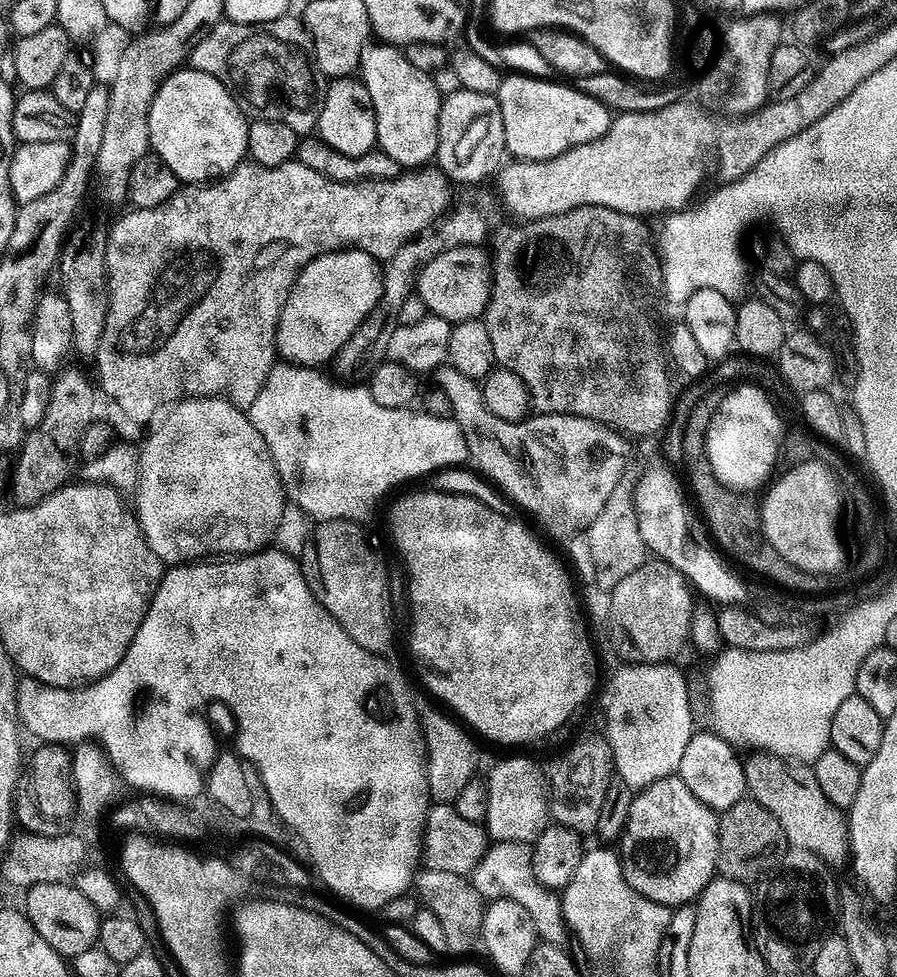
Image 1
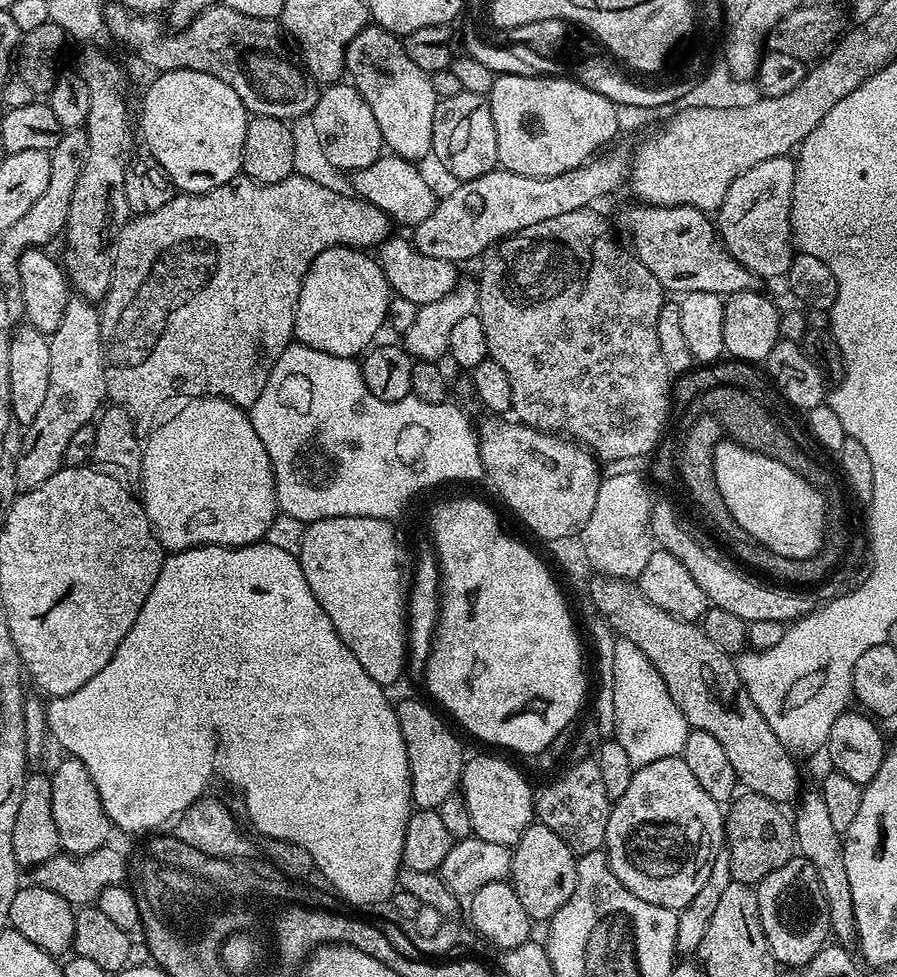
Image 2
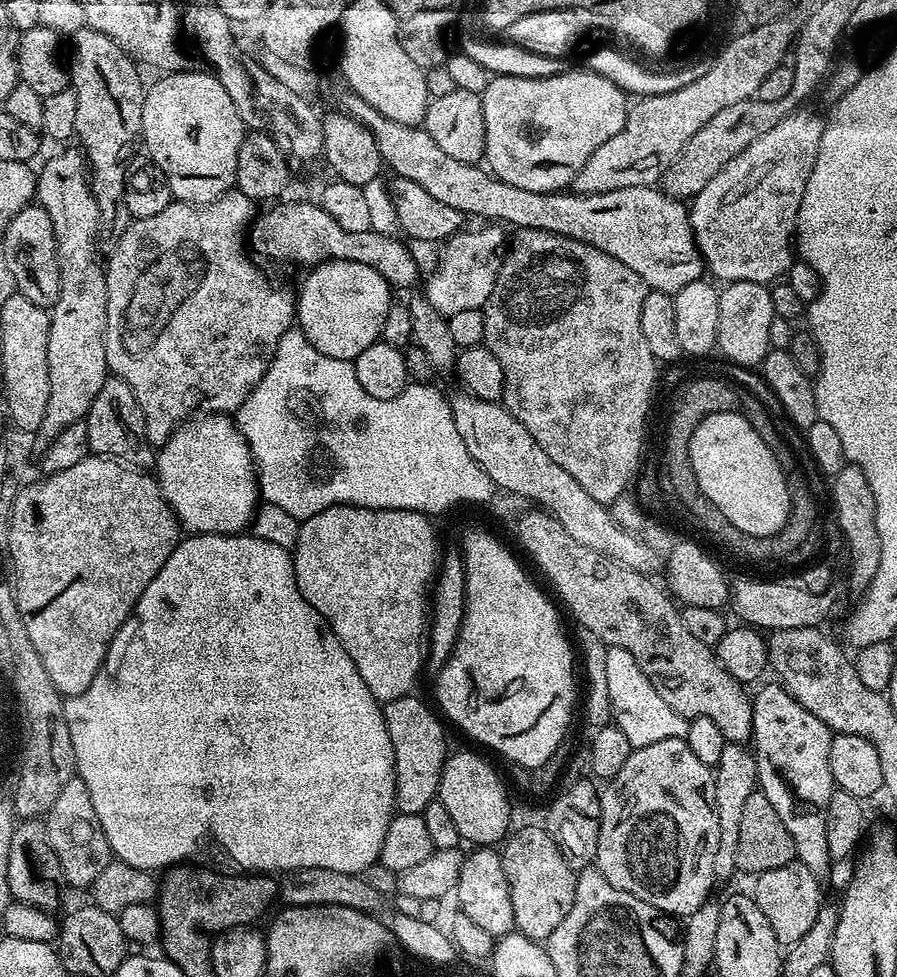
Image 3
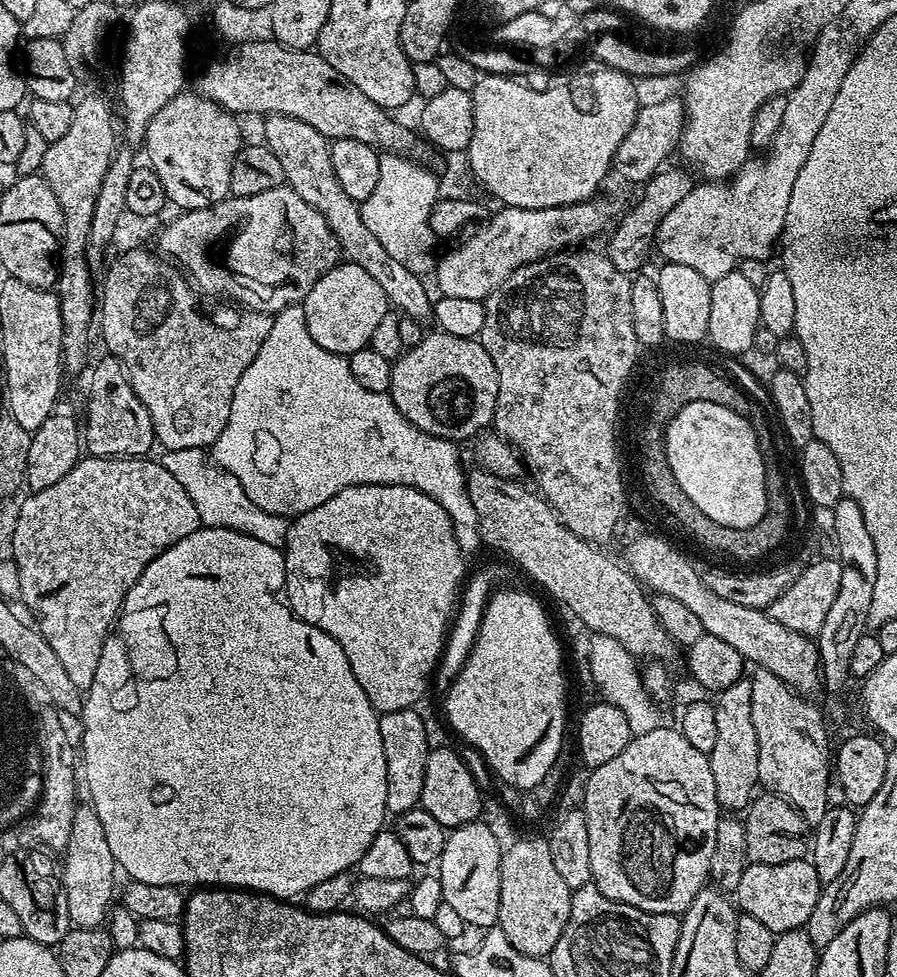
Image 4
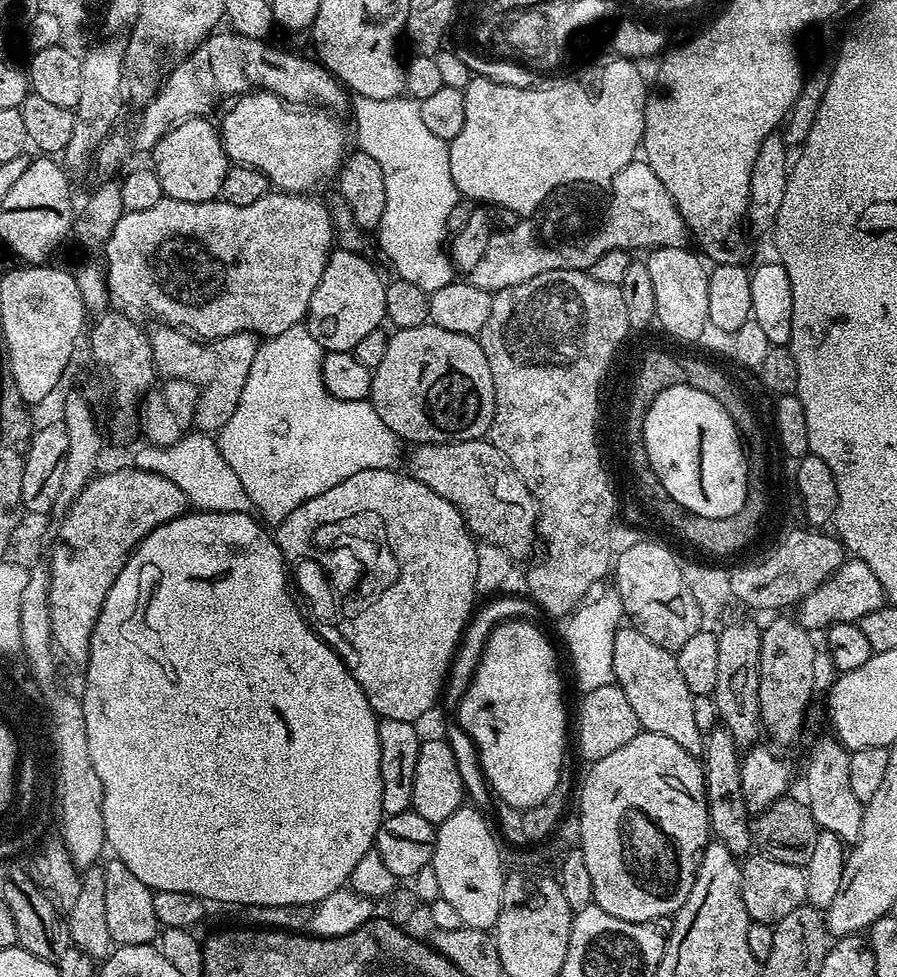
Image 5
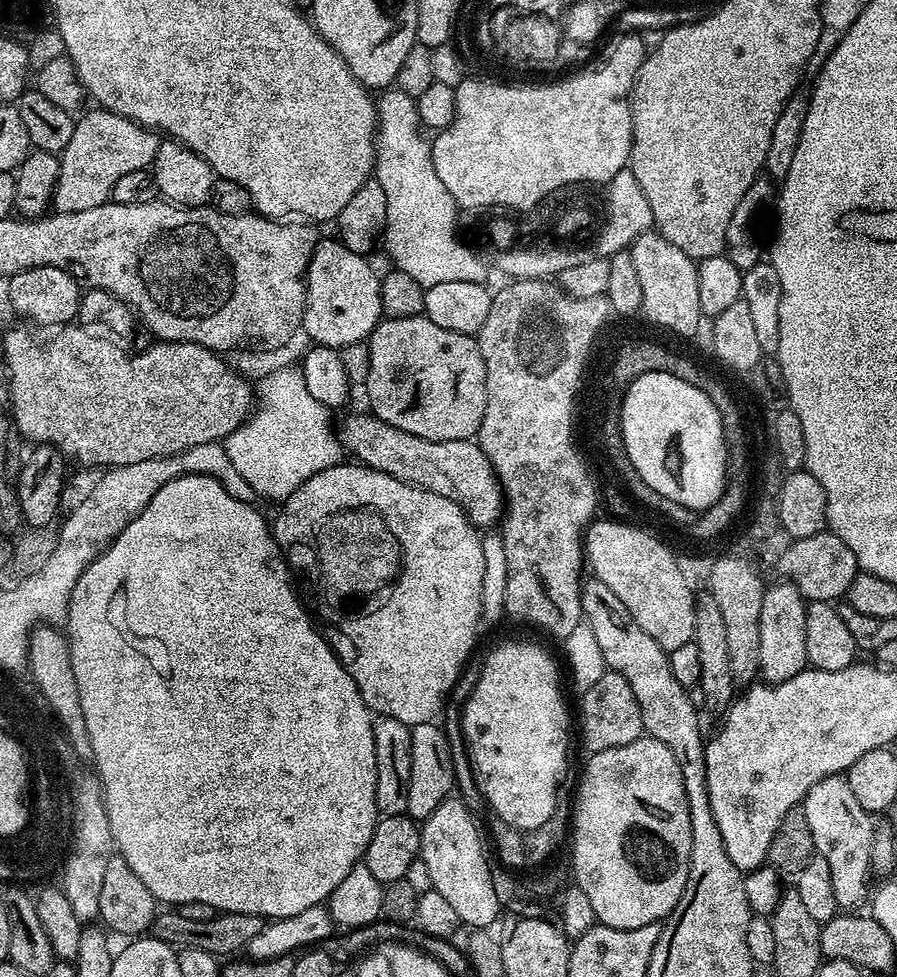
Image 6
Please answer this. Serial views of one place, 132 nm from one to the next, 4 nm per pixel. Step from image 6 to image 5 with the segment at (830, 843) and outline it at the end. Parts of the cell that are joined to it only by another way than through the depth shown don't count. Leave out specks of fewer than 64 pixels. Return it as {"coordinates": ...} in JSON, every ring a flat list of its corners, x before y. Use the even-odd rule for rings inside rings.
{"coordinates":[[827,734,812,748,808,756,808,769,804,772,804,788,808,791,806,803,810,814,814,814,817,828,838,834,845,845,855,844,862,830,864,804,850,787,850,758,852,752,845,748,835,735]]}

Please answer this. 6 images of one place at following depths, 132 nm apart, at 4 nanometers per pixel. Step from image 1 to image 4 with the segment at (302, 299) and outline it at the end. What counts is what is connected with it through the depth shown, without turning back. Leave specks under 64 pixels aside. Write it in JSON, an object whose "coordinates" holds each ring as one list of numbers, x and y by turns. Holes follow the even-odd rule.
{"coordinates":[[341,262,322,274,302,303,310,338,314,338,322,350,347,357,368,347,378,322,382,322,382,318,390,311,382,286,378,286,378,282,370,278,362,266,351,262]]}

